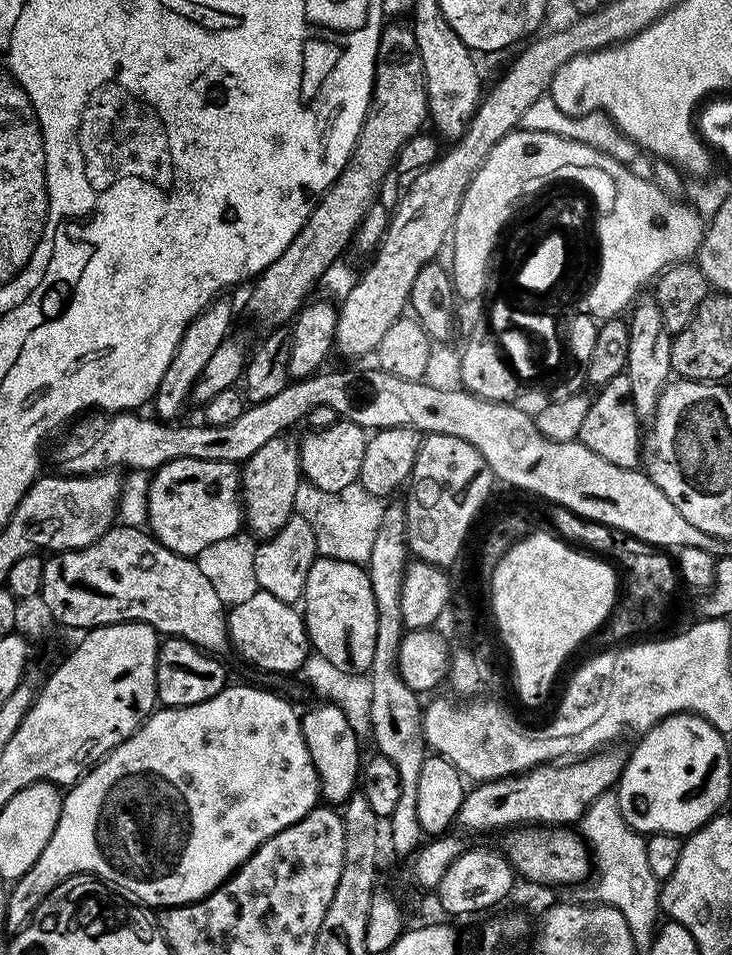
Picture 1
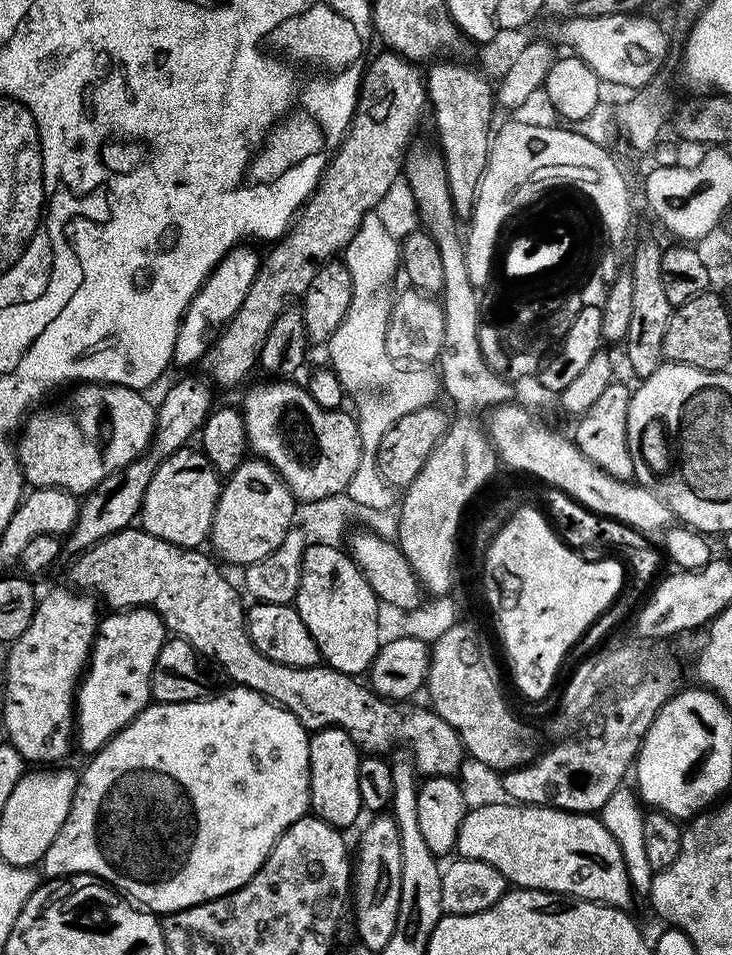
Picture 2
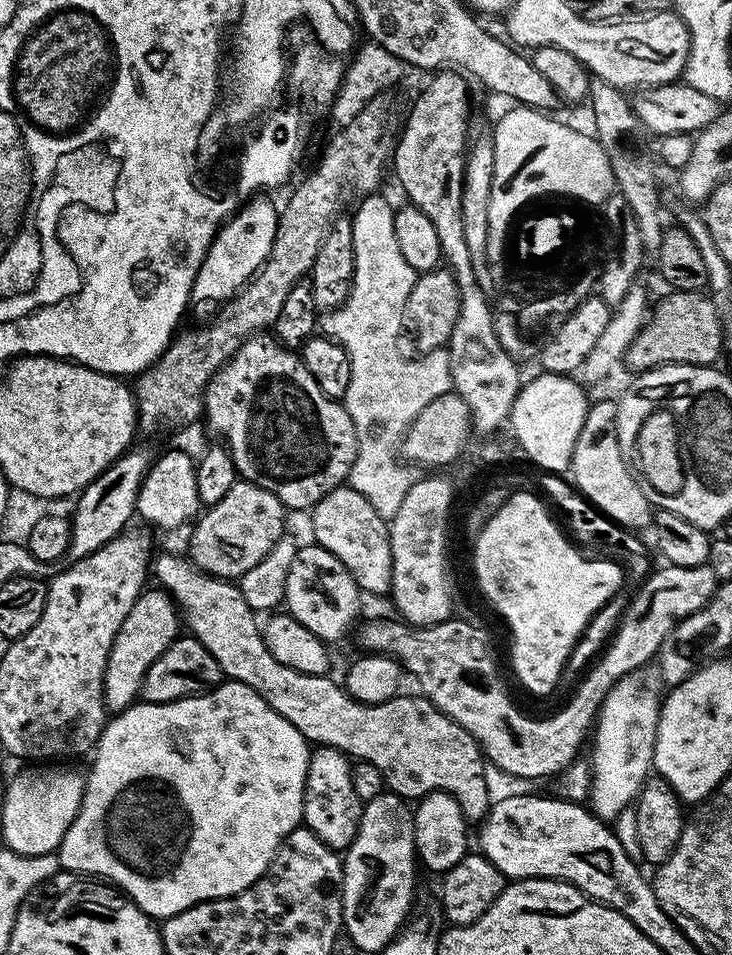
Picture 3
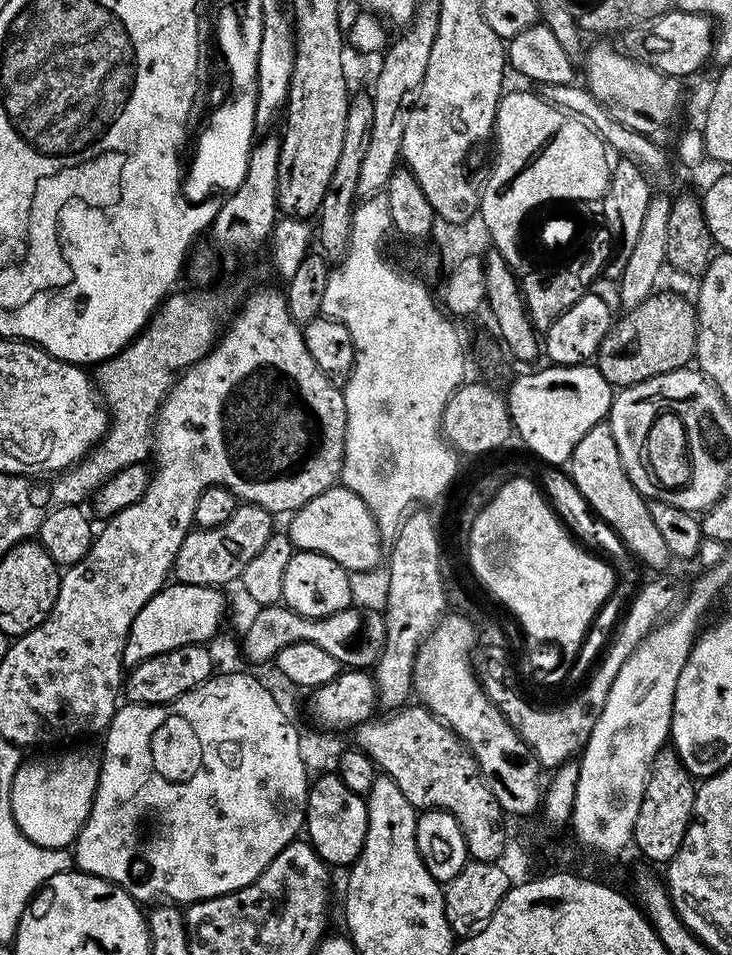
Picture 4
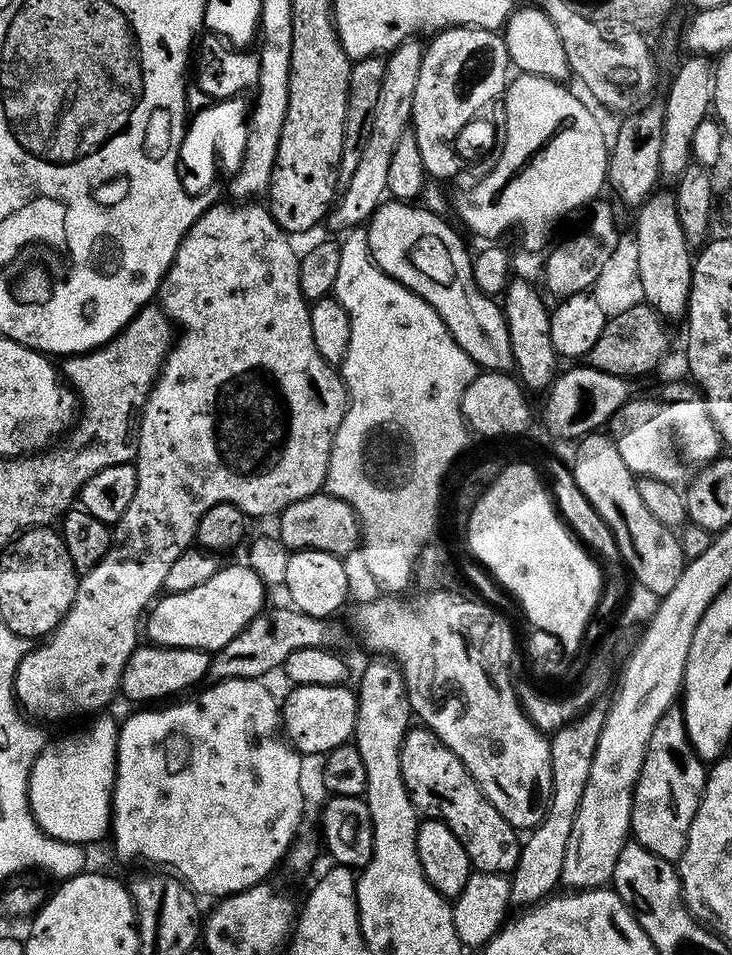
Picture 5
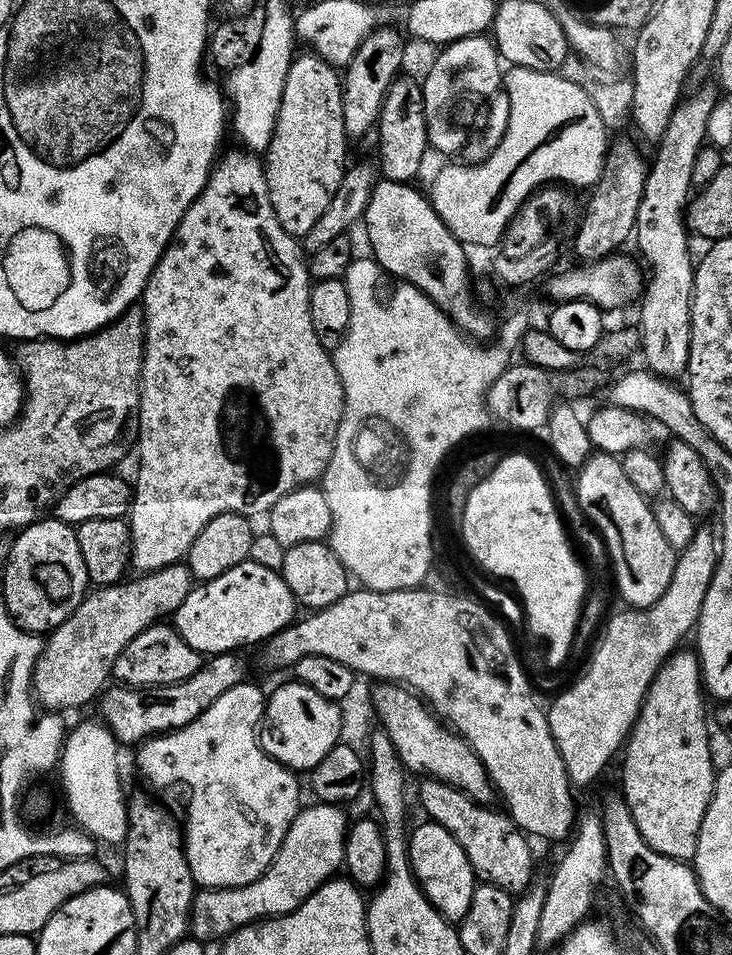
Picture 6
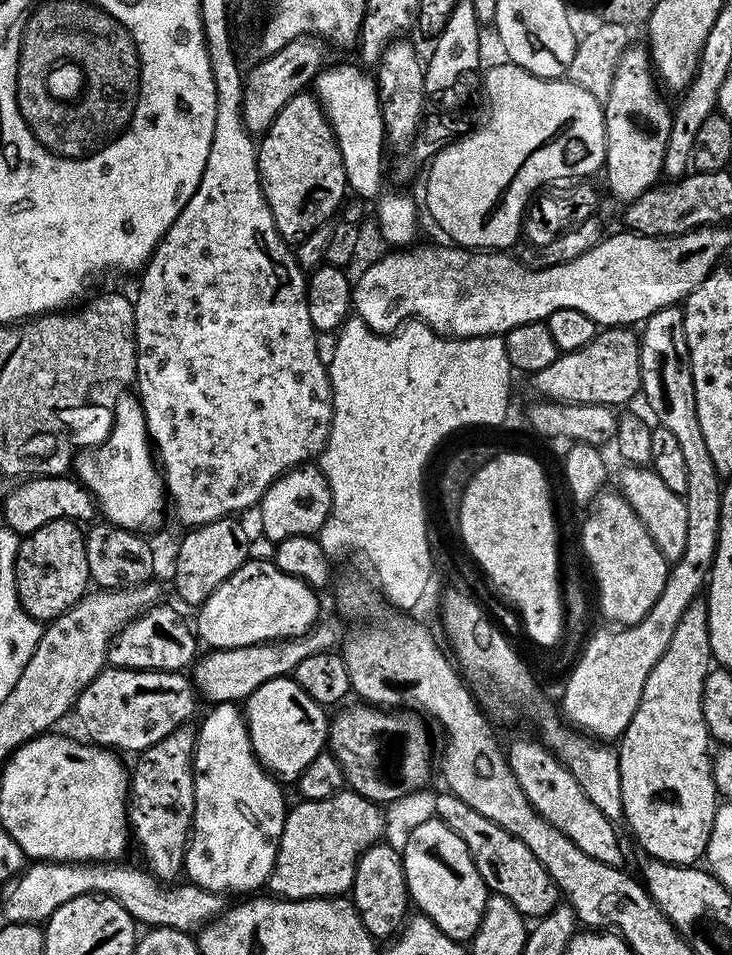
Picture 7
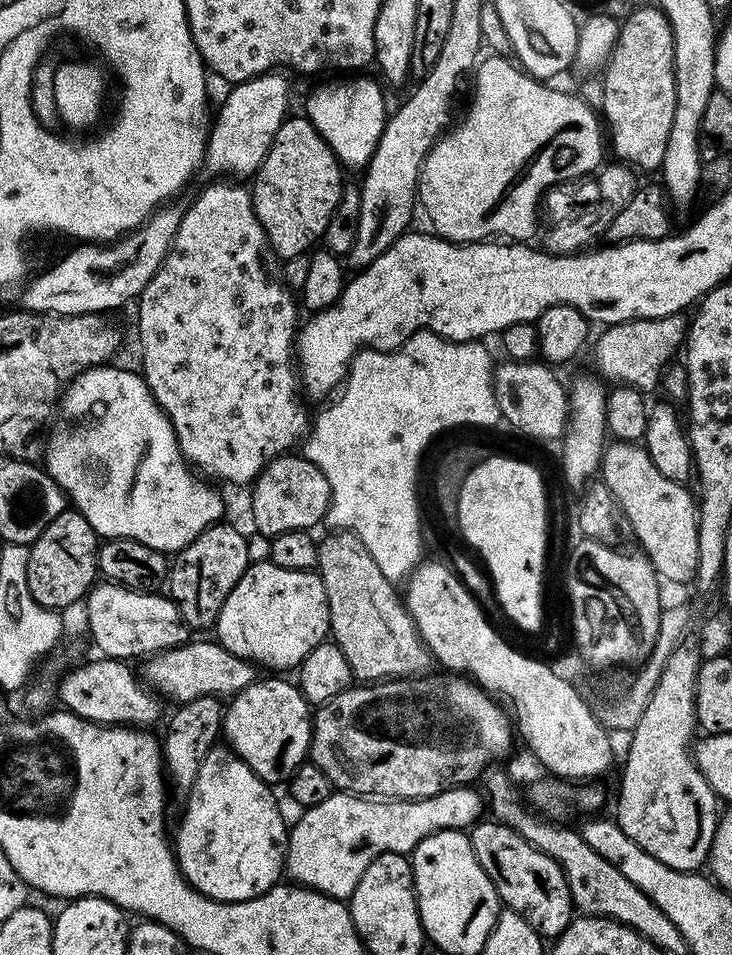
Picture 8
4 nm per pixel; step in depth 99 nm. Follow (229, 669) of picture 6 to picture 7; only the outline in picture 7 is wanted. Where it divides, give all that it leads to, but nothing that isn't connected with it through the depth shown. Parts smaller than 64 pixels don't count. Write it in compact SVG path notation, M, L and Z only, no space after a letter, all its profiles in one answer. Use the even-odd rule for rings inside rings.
M105 666L78 694L74 716L84 727L83 735L91 743L117 753L145 752L154 742L162 742L178 726L189 723L196 712L198 693L191 675L179 672L155 672Z

